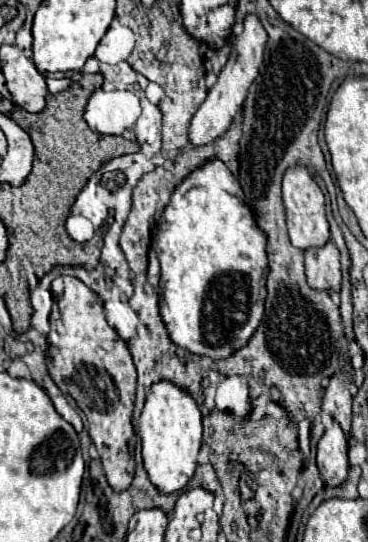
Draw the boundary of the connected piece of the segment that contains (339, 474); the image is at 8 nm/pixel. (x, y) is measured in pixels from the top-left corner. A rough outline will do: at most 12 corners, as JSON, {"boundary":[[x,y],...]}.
{"boundary":[[337,422],[317,444],[317,466],[327,486],[347,480],[349,448]]}

